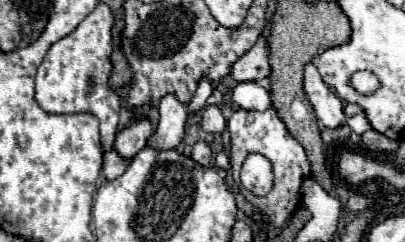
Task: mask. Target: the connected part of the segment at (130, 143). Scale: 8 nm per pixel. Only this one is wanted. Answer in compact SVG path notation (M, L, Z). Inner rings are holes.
M141 117L141 119L135 119L129 127L121 129L117 135L115 135L115 149L119 151L119 155L131 159L135 157L147 143L147 137L153 133L153 127L151 127L151 121L149 117Z

